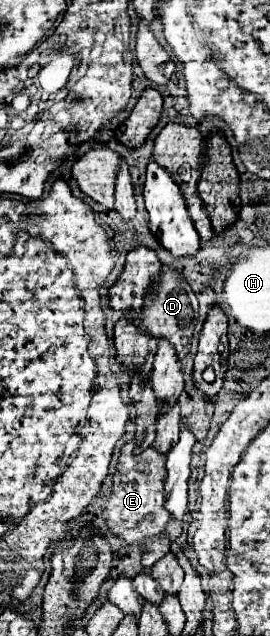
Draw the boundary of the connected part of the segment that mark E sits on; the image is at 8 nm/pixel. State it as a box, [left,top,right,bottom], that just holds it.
[103,440,169,568]

